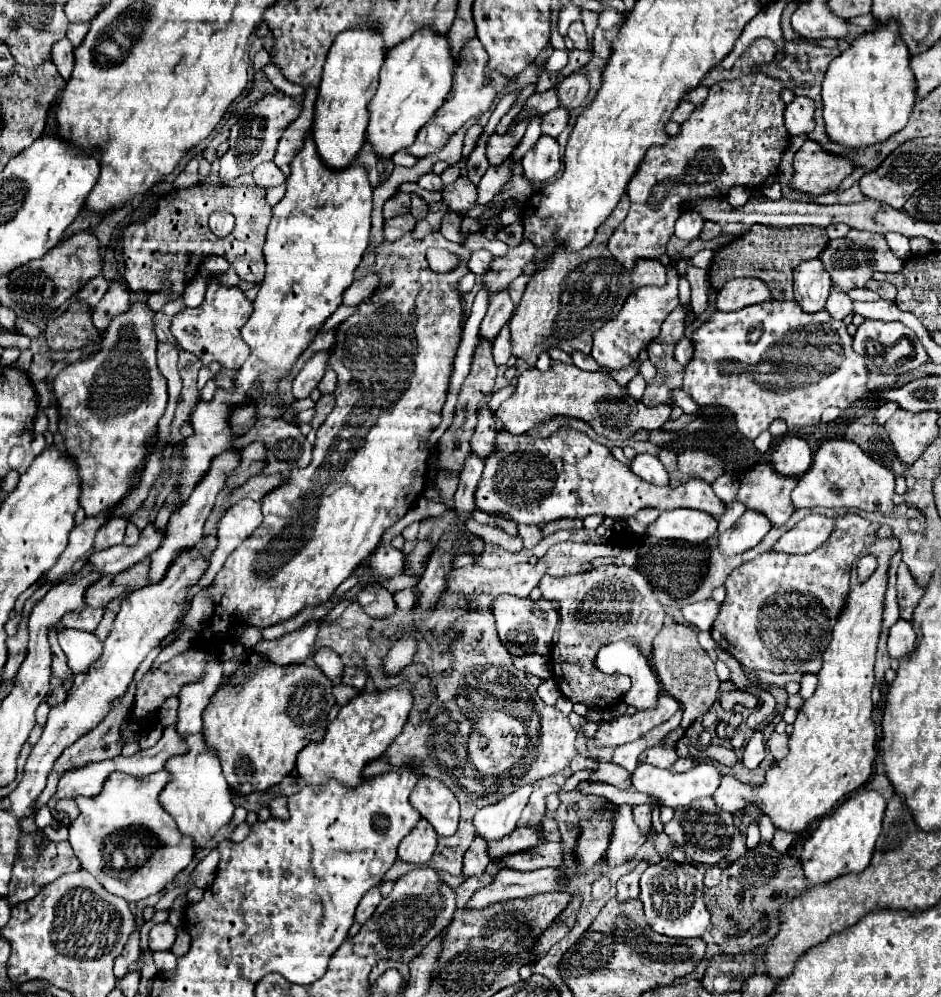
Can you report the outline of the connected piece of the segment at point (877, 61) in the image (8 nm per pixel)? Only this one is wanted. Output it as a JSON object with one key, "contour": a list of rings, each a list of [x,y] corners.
{"contour":[[[890,21],[888,25],[876,25],[874,33],[864,33],[858,39],[854,39],[852,47],[830,63],[824,75],[820,97],[822,97],[822,117],[826,125],[826,135],[834,143],[862,149],[884,143],[888,141],[890,135],[902,131],[916,103],[916,81],[910,71],[910,53],[898,35],[898,25],[894,21]]]}

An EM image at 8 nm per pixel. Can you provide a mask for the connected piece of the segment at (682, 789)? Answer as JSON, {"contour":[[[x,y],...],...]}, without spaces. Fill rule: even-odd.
{"contour":[[[638,763],[636,771],[632,773],[632,785],[638,791],[648,793],[652,799],[656,799],[662,805],[668,805],[672,809],[686,807],[694,799],[700,799],[700,797],[706,797],[706,795],[714,795],[714,789],[718,789],[720,779],[722,779],[722,773],[710,763],[698,763],[688,773],[674,773],[674,771],[668,771],[668,769],[658,769],[658,767],[648,765],[648,763]]]}

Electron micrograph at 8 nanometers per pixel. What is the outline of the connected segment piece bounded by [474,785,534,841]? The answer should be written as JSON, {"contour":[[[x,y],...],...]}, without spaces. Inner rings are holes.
{"contour":[[[532,785],[520,787],[514,793],[510,793],[508,797],[504,797],[502,801],[482,807],[474,815],[476,833],[480,837],[484,837],[486,841],[494,841],[494,839],[502,839],[510,831],[514,831],[516,823],[520,819],[520,813],[528,803],[532,789],[534,789]]]}

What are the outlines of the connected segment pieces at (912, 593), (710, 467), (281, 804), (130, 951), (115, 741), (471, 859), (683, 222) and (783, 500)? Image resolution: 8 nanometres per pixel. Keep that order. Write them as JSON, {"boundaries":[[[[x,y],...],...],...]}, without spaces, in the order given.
{"boundaries":[[[[904,563],[898,565],[898,607],[900,607],[900,617],[902,619],[912,619],[912,613],[924,593],[922,587],[918,587],[918,583],[914,581],[910,569],[906,569]]],[[[688,449],[678,457],[678,471],[684,477],[698,477],[706,483],[712,483],[724,473],[724,463],[708,451]]],[[[276,797],[274,801],[270,801],[268,809],[272,811],[274,819],[288,819],[288,809],[286,809],[286,797]]],[[[134,931],[130,935],[130,941],[126,943],[126,949],[122,951],[122,955],[114,963],[114,975],[118,979],[122,979],[130,971],[130,967],[134,969],[138,955],[140,955],[140,935],[138,935],[138,931]]],[[[132,681],[132,685],[130,685],[128,693],[124,693],[118,701],[114,701],[114,709],[106,715],[106,721],[100,721],[100,723],[90,731],[90,733],[82,735],[78,741],[74,741],[70,747],[66,747],[66,749],[64,749],[64,753],[62,753],[62,755],[56,759],[56,763],[54,763],[54,769],[52,769],[52,773],[50,773],[50,777],[48,777],[48,785],[46,785],[46,789],[44,789],[44,791],[42,791],[42,795],[38,797],[36,809],[38,809],[40,805],[48,803],[48,799],[56,793],[56,785],[58,785],[58,779],[62,777],[62,773],[66,773],[66,771],[70,771],[70,769],[76,769],[76,767],[84,767],[84,765],[88,765],[88,763],[92,763],[92,761],[110,759],[110,757],[120,755],[120,749],[122,749],[120,725],[124,723],[124,717],[126,717],[128,709],[130,709],[130,707],[132,707],[132,703],[134,703],[134,693],[136,693],[136,683]]],[[[474,837],[470,849],[464,855],[464,871],[466,877],[474,877],[474,875],[482,875],[486,873],[486,865],[490,863],[488,853],[486,853],[486,841],[482,841],[480,837]]],[[[686,211],[676,221],[676,237],[684,239],[684,241],[692,241],[692,239],[696,239],[700,235],[702,225],[704,225],[704,217],[700,217],[694,211]]],[[[760,463],[742,477],[738,499],[746,509],[760,511],[774,525],[784,525],[794,513],[790,493],[796,483],[794,477],[776,473],[770,463]]]]}

